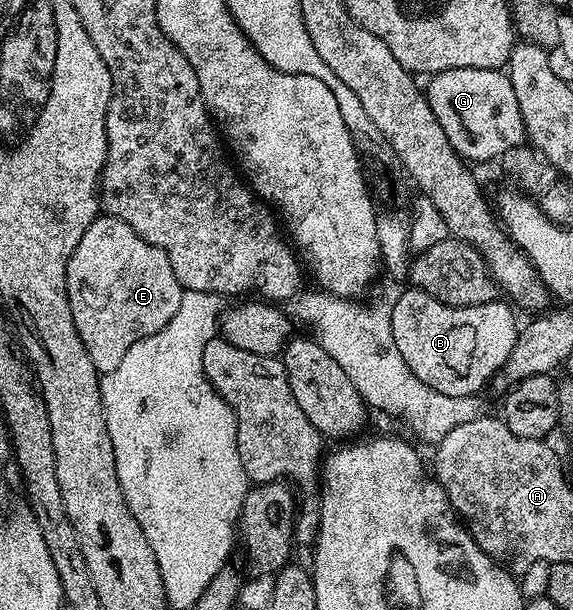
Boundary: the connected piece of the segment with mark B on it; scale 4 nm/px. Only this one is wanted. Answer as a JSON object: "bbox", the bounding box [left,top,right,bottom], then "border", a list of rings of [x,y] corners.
{"bbox":[390,289,518,396],"border":[[[407,289],[397,296],[396,303],[390,306],[390,313],[394,344],[398,344],[398,352],[402,352],[402,360],[406,360],[410,372],[414,372],[422,384],[434,388],[434,392],[442,392],[442,396],[479,395],[488,380],[503,369],[516,343],[518,321],[512,315],[513,307],[504,300],[481,306],[447,306],[442,300],[434,300],[430,292]]]}

